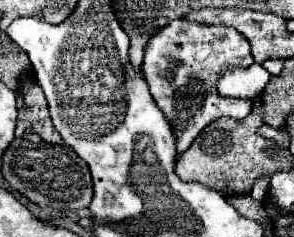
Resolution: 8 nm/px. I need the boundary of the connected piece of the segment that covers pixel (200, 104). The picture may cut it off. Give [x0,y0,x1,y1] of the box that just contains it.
[143,19,253,153]

